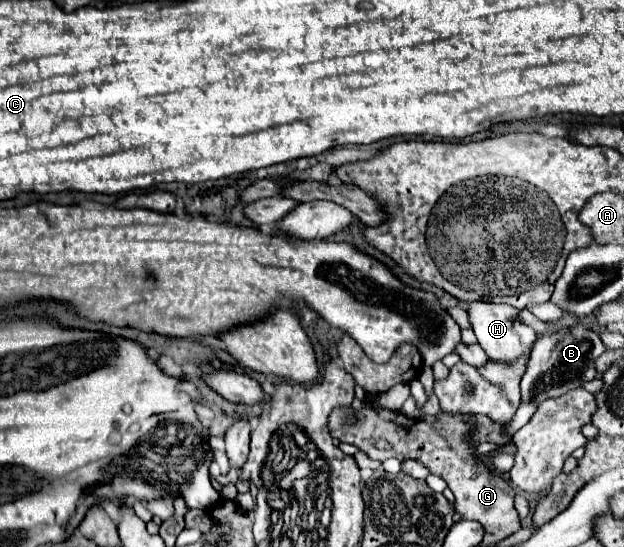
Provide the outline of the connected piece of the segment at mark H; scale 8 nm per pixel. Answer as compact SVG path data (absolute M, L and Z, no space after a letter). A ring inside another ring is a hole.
M477 301L477 303L467 303L467 315L469 315L471 329L475 331L477 341L483 347L483 351L489 355L489 359L495 359L495 361L517 359L519 355L529 353L537 339L537 333L531 327L519 323L517 309L513 309L513 307Z

